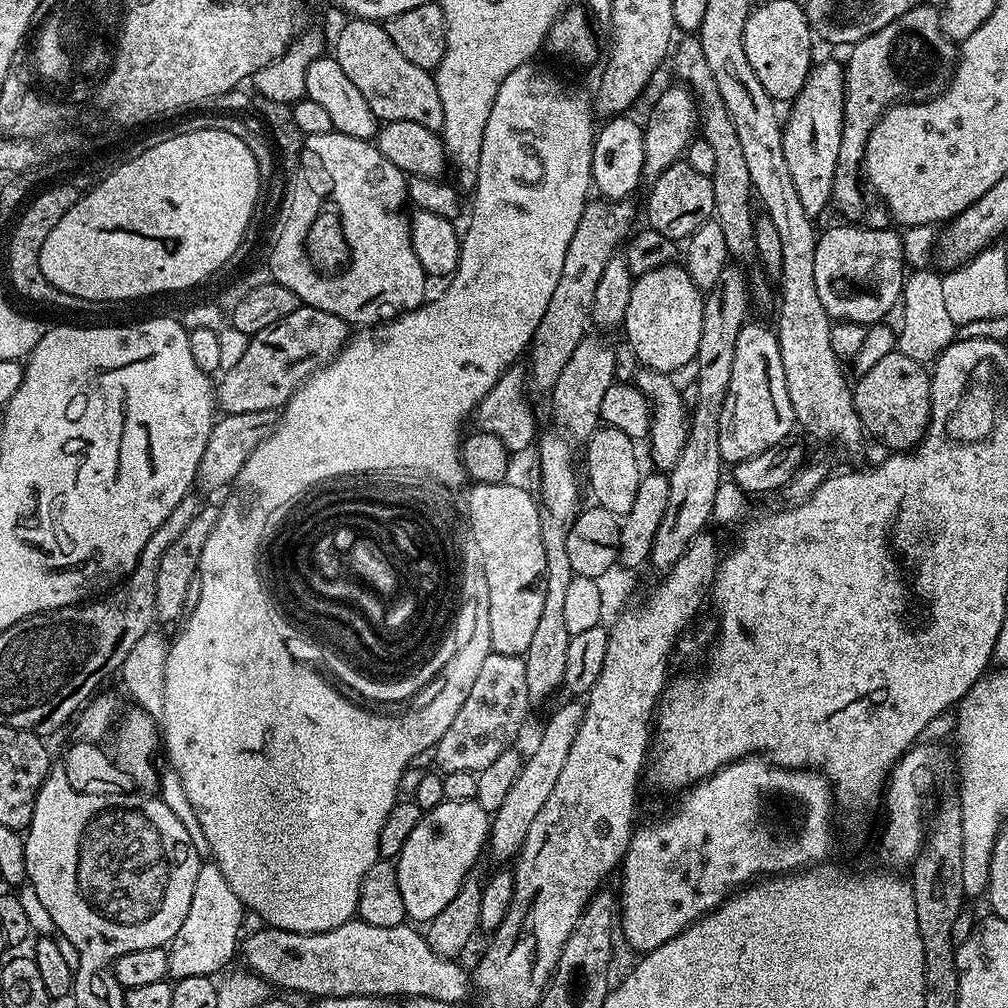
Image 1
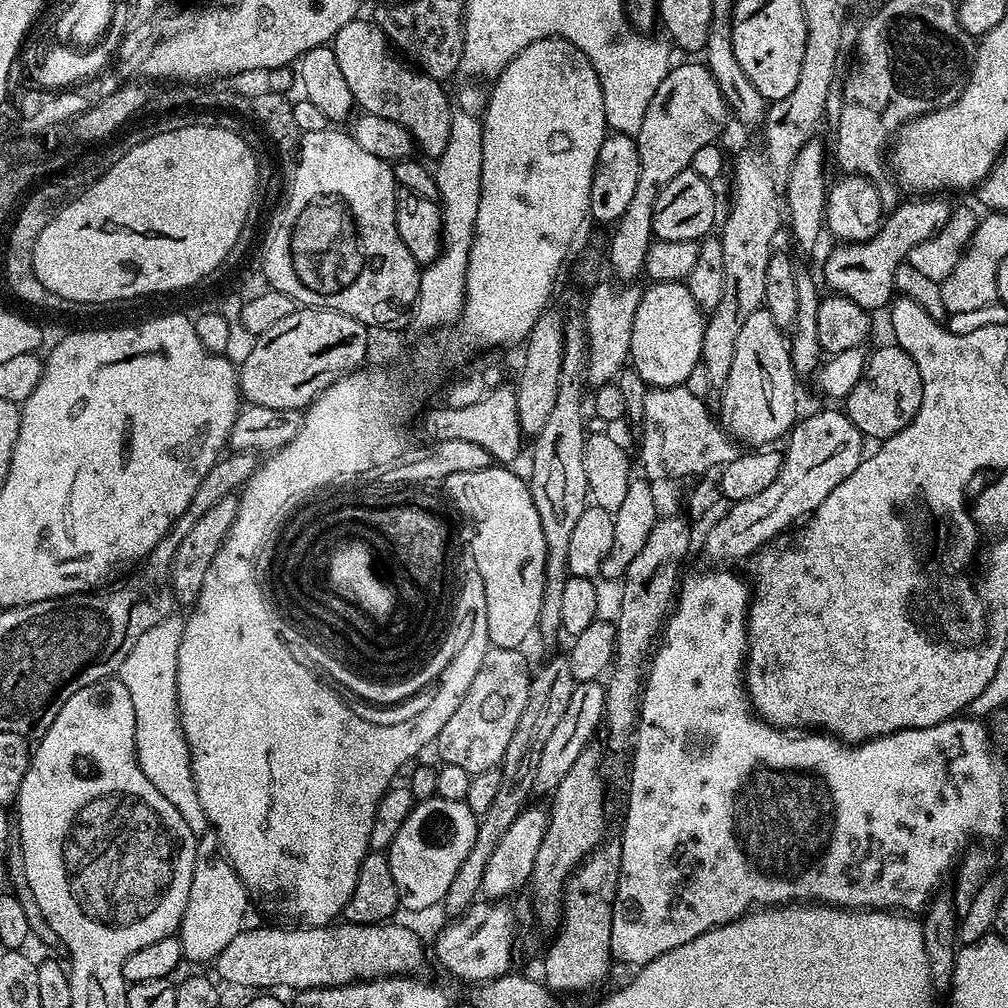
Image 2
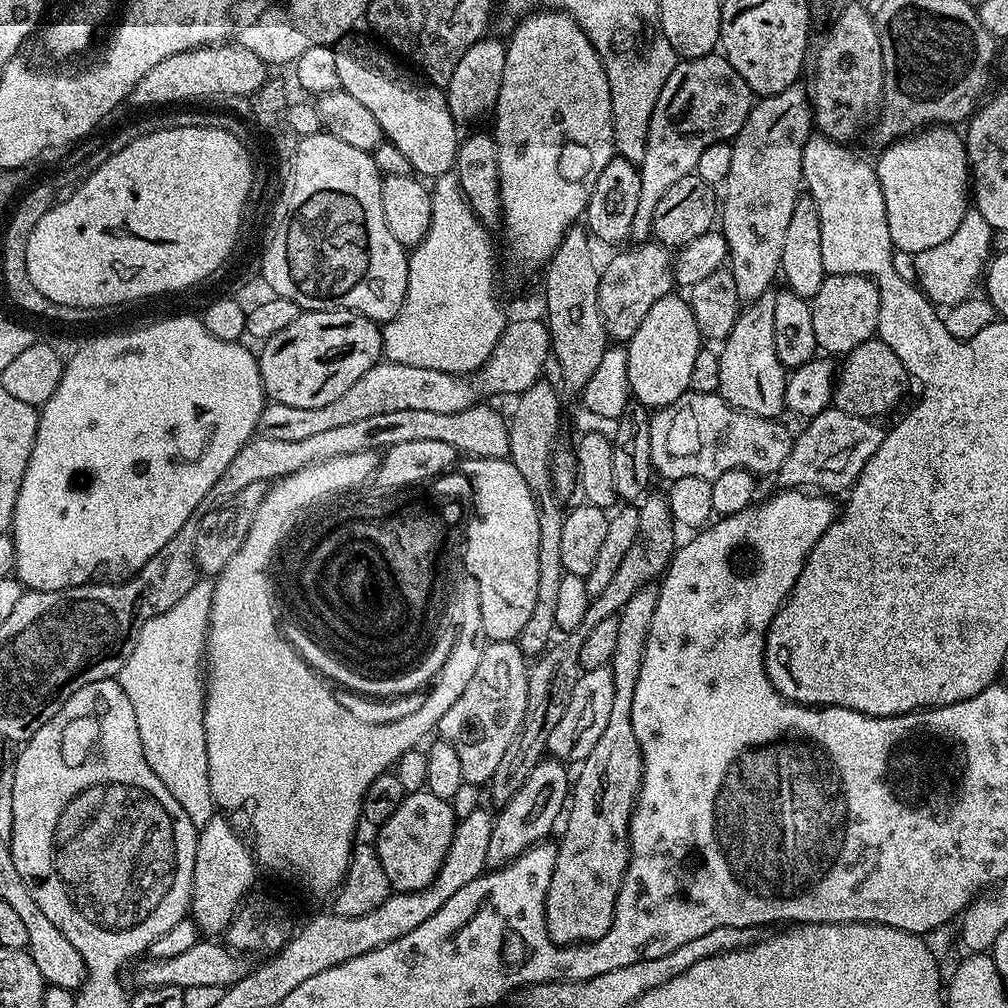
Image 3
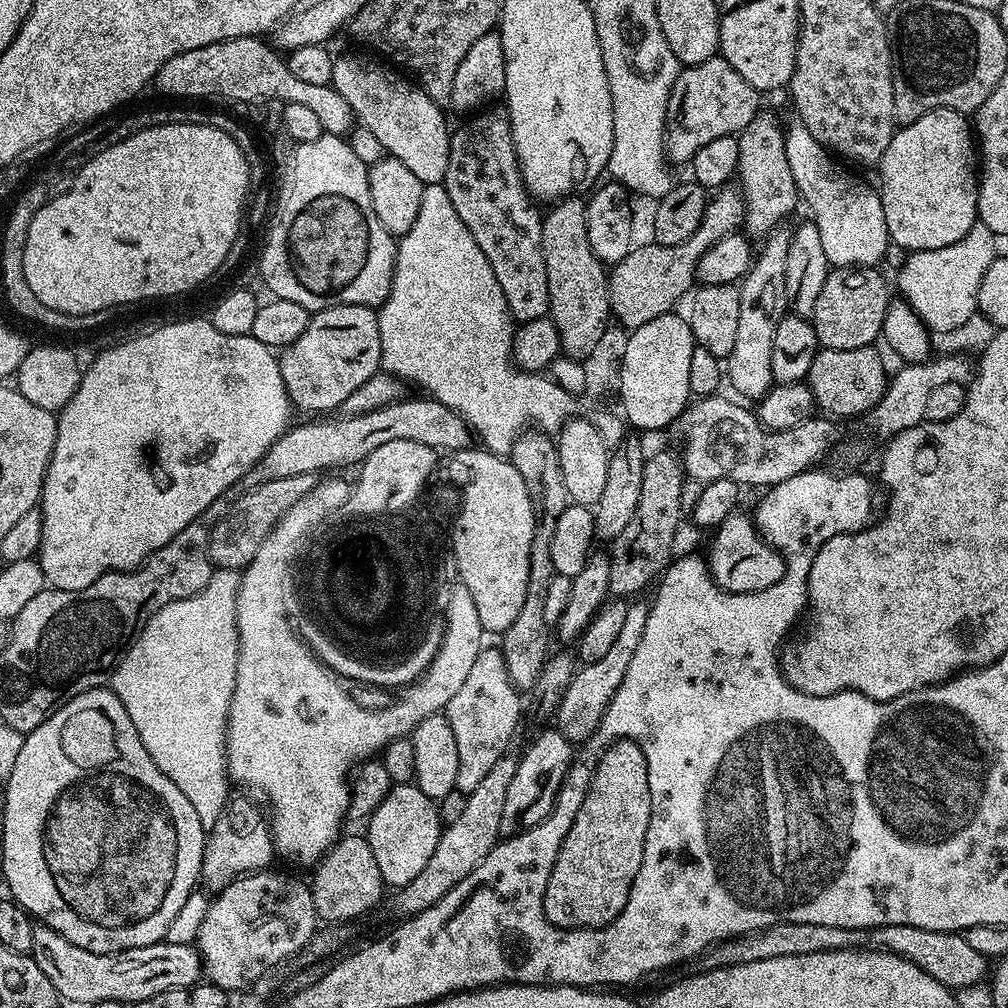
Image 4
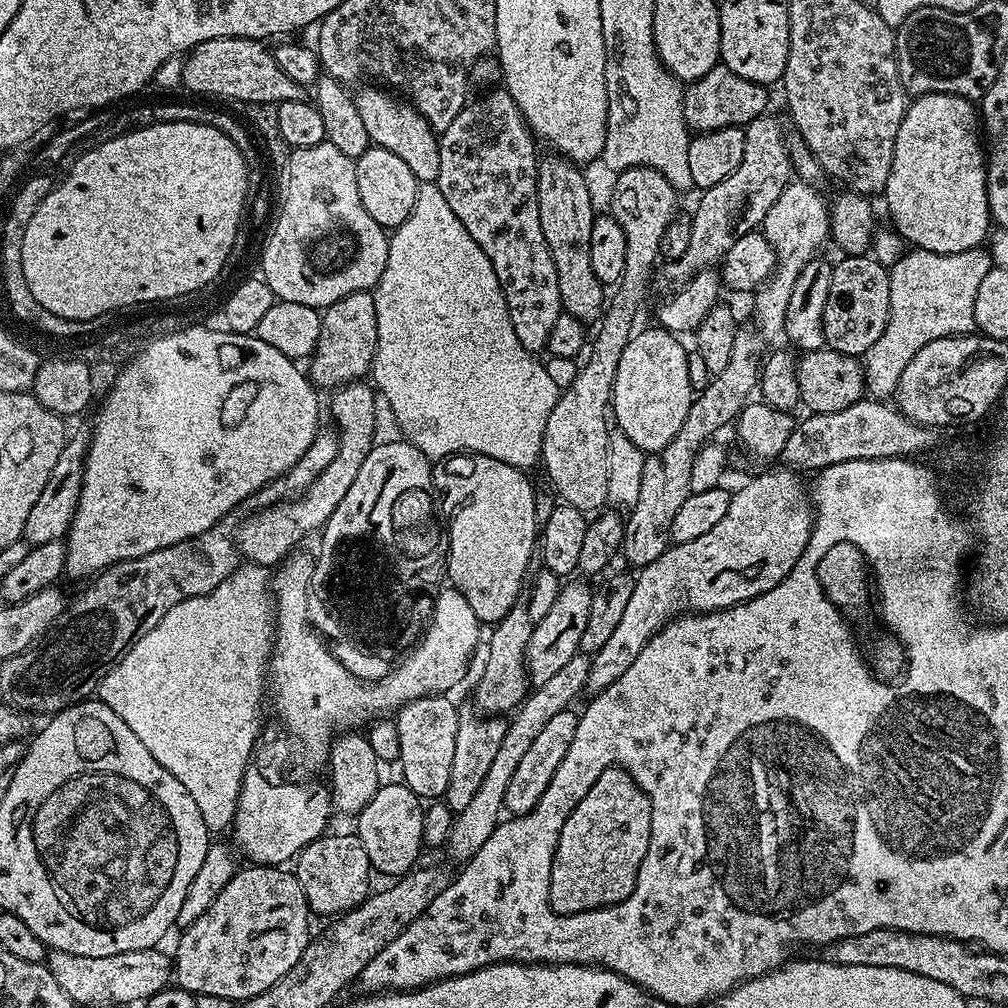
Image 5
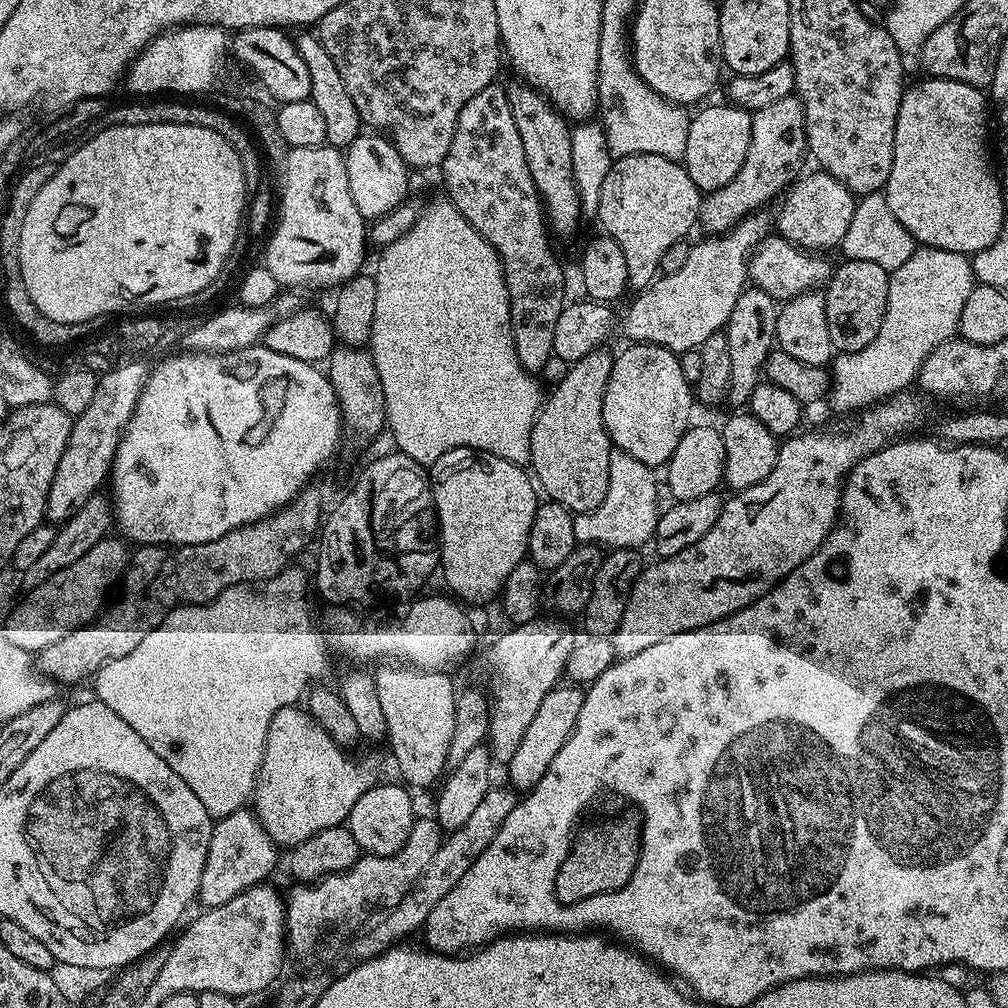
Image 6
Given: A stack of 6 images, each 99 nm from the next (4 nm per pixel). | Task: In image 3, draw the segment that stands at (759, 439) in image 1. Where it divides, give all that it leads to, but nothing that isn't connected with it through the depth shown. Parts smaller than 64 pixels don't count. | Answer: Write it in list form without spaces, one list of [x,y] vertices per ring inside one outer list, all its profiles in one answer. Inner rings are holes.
[[[769,290],[763,292],[757,300],[751,301],[741,311],[739,318],[734,322],[734,330],[730,330],[728,339],[723,341],[719,349],[721,366],[721,382],[718,394],[730,406],[734,406],[743,412],[749,412],[755,416],[766,416],[769,418],[779,417],[779,412],[785,411],[784,391],[788,381],[786,370],[782,362],[778,362],[778,354],[774,350],[774,298],[776,292]]]

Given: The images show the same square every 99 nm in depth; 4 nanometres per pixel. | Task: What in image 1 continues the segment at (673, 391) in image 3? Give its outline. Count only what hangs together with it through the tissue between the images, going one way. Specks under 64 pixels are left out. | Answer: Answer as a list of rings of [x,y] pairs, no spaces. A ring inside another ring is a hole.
[[[673,262],[663,264],[658,270],[635,277],[630,290],[630,306],[626,306],[626,318],[622,325],[626,343],[633,347],[639,363],[659,372],[676,374],[679,368],[693,363],[698,350],[698,338],[702,338],[702,318],[704,317],[705,293],[690,278],[687,268]]]

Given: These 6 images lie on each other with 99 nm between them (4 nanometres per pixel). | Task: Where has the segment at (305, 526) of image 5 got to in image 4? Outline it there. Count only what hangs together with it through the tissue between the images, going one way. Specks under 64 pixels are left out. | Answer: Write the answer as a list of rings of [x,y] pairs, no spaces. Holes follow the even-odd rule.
[[[315,472],[298,474],[290,478],[274,478],[264,484],[249,487],[245,496],[240,496],[232,504],[232,509],[215,525],[211,525],[208,534],[208,557],[216,568],[234,568],[243,570],[258,554],[258,546],[275,528],[303,496],[317,487],[318,476]]]

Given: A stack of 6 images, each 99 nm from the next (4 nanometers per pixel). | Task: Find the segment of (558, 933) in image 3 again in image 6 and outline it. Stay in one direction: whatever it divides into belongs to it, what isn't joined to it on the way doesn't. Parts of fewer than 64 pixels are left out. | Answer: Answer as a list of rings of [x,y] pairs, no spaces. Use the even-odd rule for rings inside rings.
[[[639,815],[616,816],[613,820],[600,820],[589,828],[583,828],[575,833],[572,849],[562,862],[554,882],[554,894],[563,904],[573,904],[594,894],[617,892],[634,874],[640,857],[642,820]]]

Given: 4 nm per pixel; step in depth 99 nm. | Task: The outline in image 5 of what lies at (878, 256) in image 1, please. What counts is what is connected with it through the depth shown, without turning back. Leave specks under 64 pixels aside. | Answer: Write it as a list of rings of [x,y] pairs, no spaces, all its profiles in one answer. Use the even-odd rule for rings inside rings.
[[[926,94],[915,97],[907,105],[904,117],[898,128],[897,142],[894,146],[893,165],[890,166],[889,181],[882,193],[883,199],[888,199],[888,212],[892,215],[891,227],[900,233],[900,237],[912,248],[930,250],[934,254],[958,254],[962,250],[981,247],[989,239],[993,227],[990,206],[988,205],[988,165],[986,163],[986,148],[982,143],[982,120],[978,108],[973,101],[955,96],[954,94]]]

